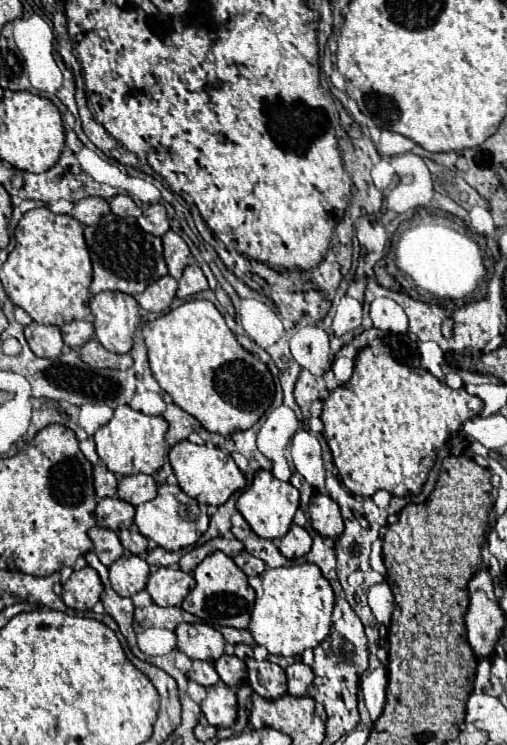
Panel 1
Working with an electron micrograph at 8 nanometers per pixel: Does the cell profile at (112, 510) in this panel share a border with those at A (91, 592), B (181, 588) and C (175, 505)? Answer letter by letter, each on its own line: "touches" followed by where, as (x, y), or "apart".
A: apart
B: apart
C: touches (134, 516)

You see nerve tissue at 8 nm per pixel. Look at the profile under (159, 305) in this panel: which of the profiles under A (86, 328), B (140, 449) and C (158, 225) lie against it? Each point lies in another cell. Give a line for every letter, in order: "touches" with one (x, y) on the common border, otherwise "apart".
A: apart
B: apart
C: apart

